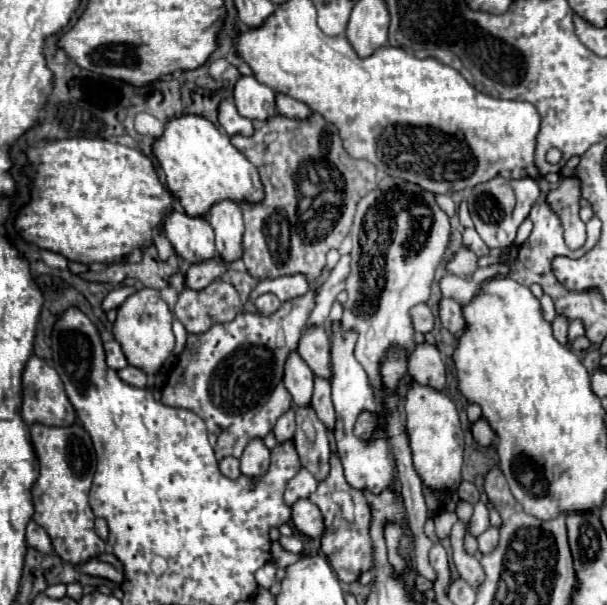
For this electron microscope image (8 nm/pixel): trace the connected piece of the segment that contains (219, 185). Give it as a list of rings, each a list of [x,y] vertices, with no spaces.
[[[203,116],[171,118],[165,132],[153,144],[153,152],[165,174],[165,184],[187,216],[205,216],[223,200],[259,204],[263,200],[263,184],[257,168],[229,142],[229,136],[215,128]]]

